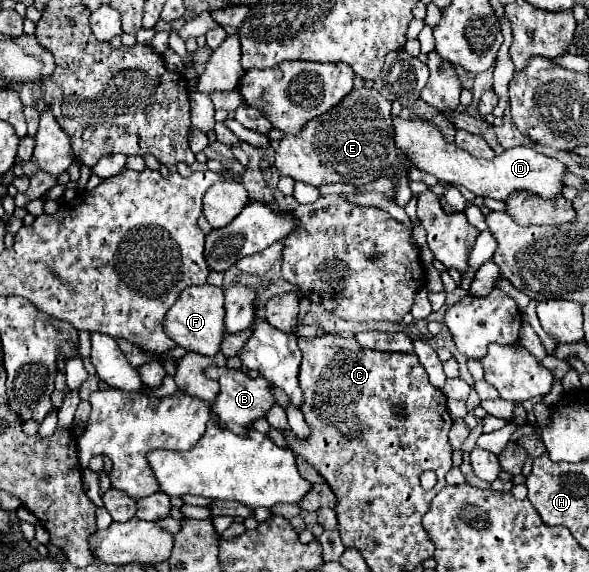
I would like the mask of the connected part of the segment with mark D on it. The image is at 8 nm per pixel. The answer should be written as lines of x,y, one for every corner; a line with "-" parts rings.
394,118
394,142
398,148
398,154
406,158
410,168
424,170
432,176
436,176
442,182
454,184
454,186
464,186
476,196
482,198
494,198
494,200
506,200
510,192
514,190
528,190
544,198
558,196
564,188
562,176
564,176
564,166
556,158
548,158
544,154
534,152
532,148
518,146
518,148
508,148
504,154
492,158
492,160
480,160
456,146
454,142
446,142
444,136
440,134
438,126
428,122
428,120
402,120

